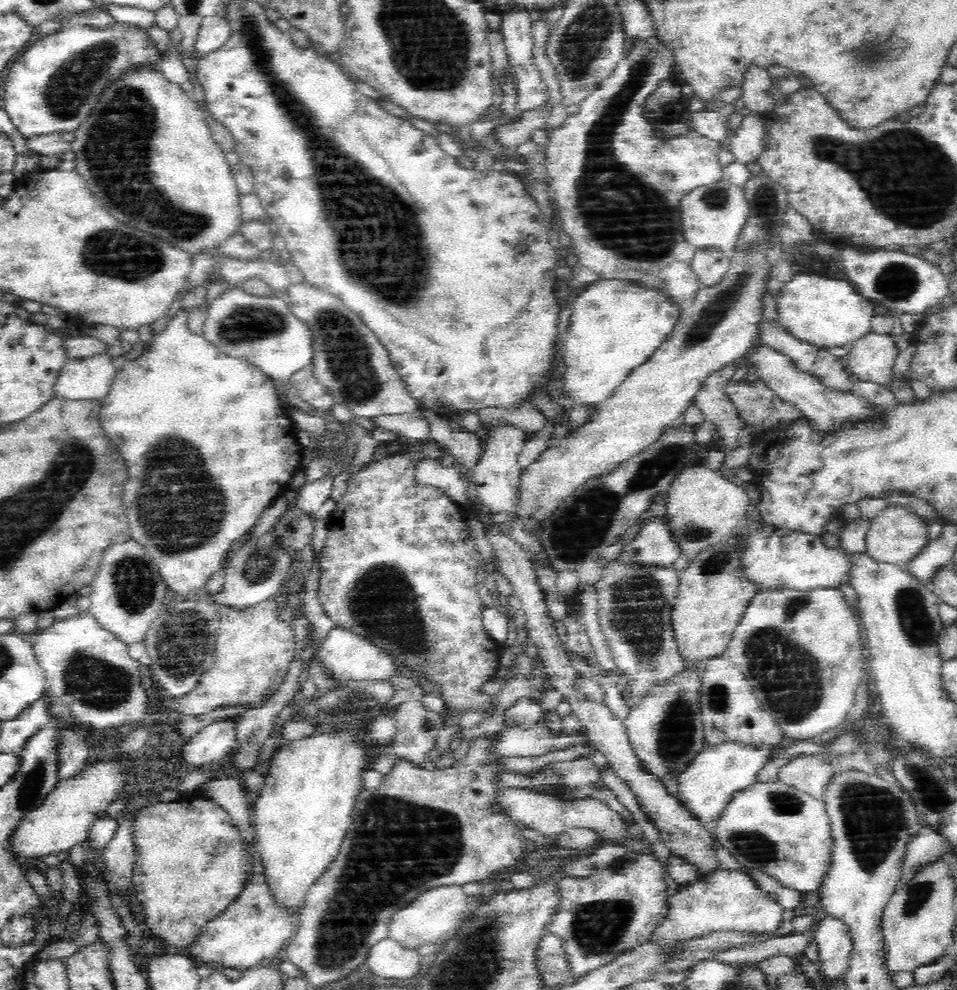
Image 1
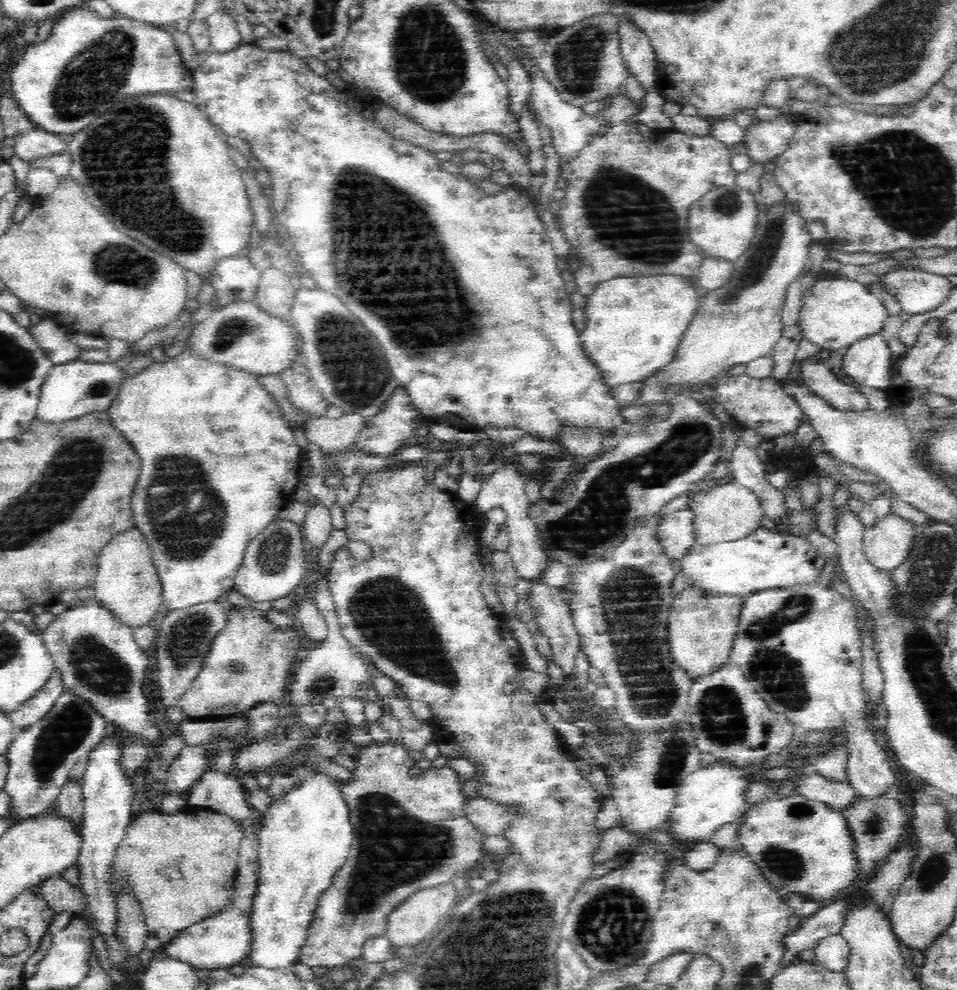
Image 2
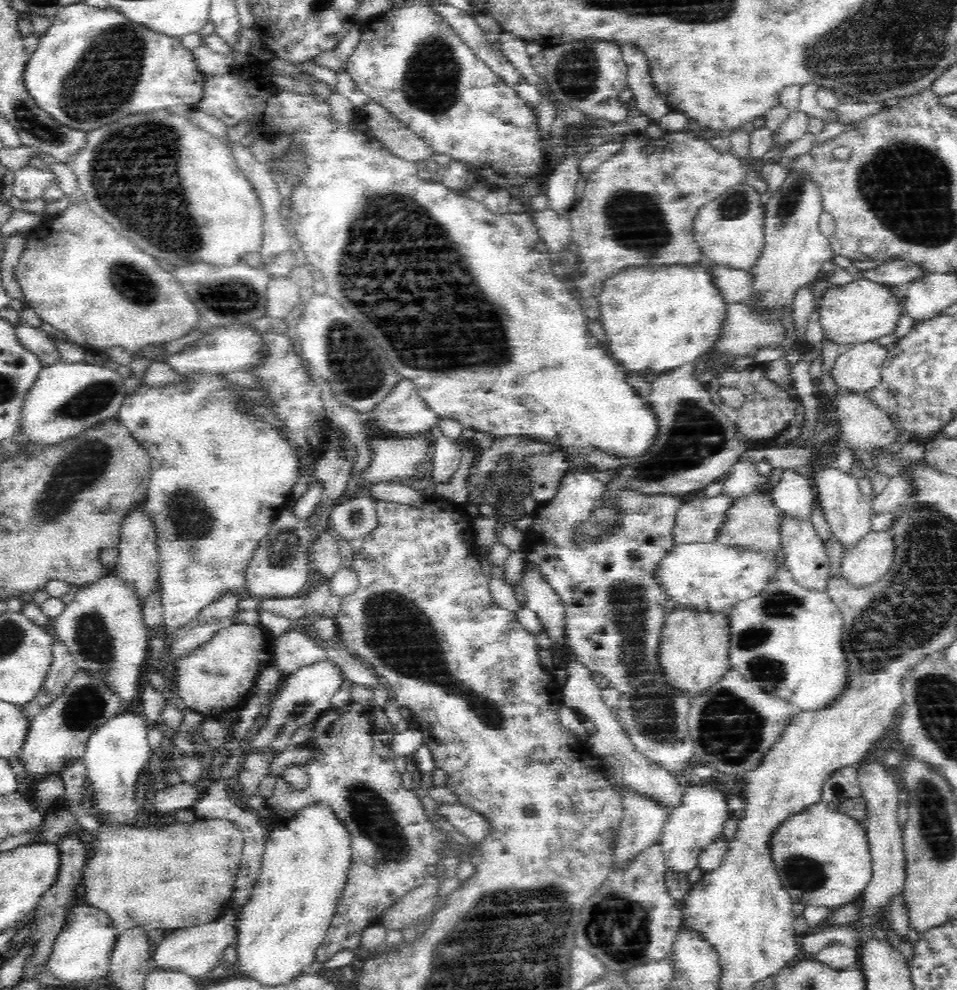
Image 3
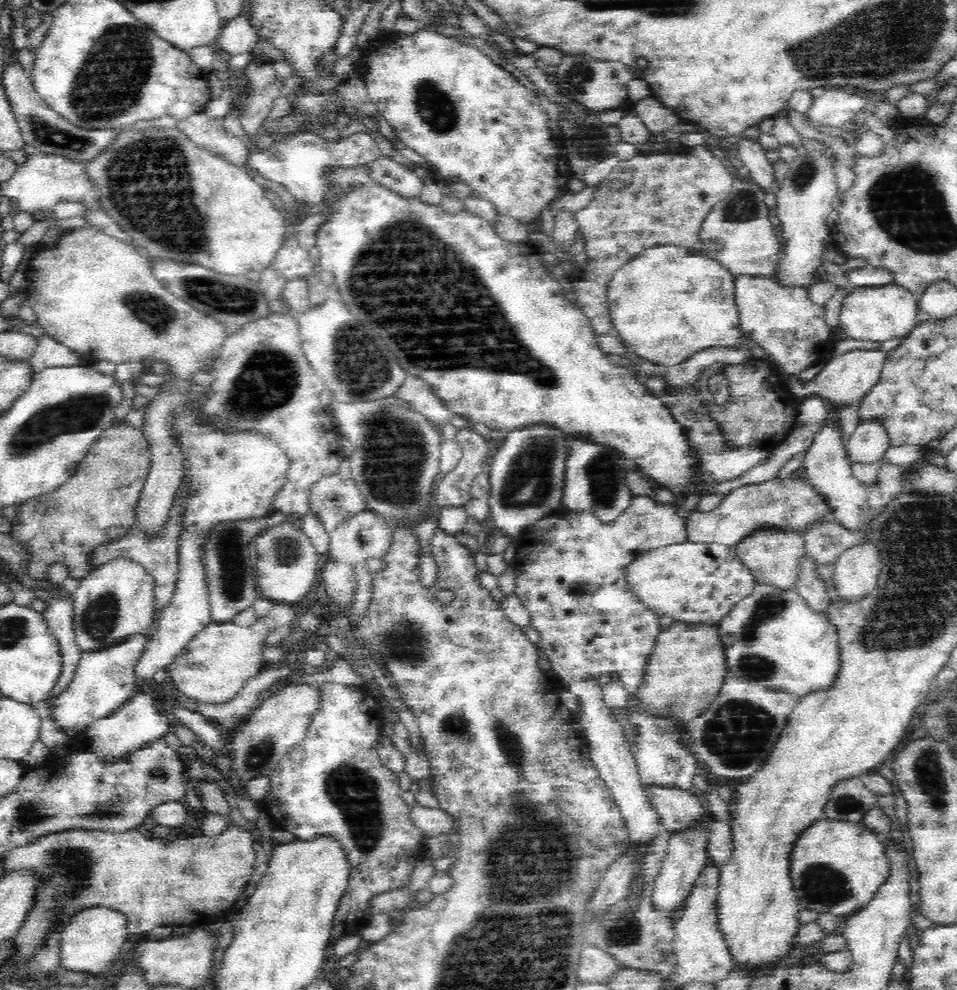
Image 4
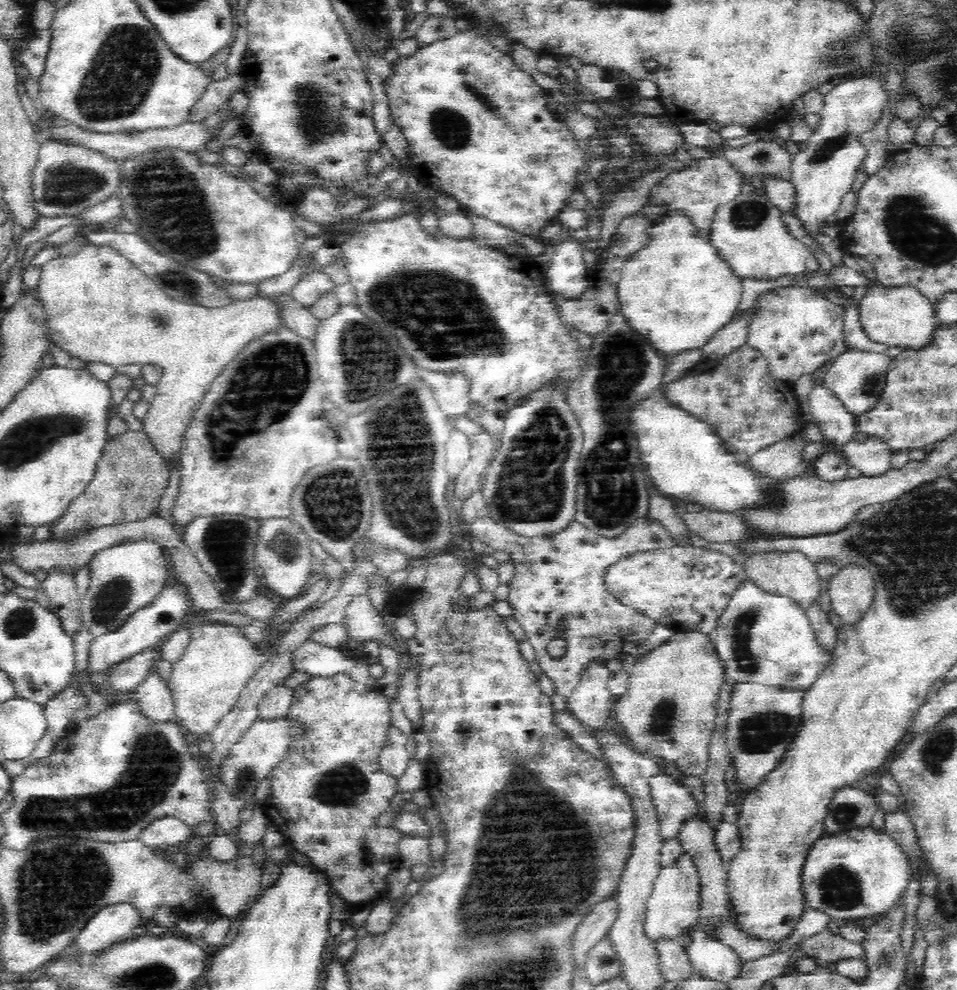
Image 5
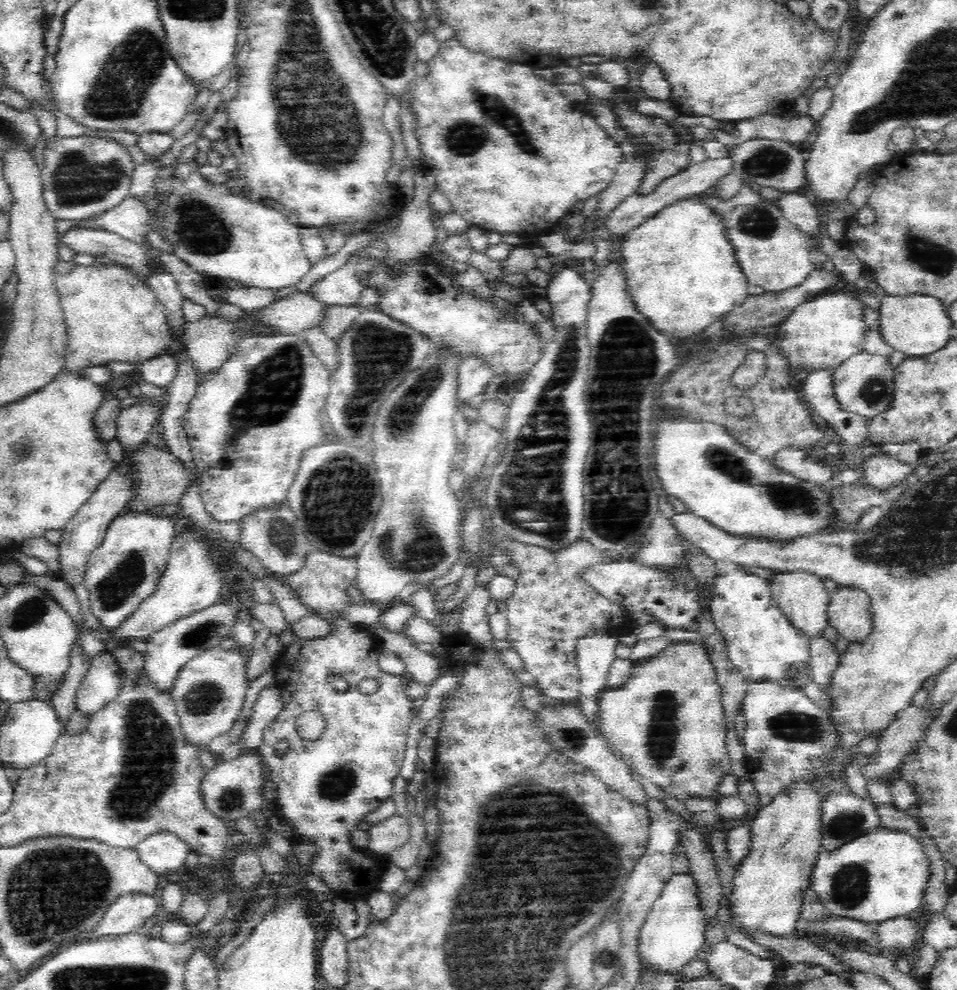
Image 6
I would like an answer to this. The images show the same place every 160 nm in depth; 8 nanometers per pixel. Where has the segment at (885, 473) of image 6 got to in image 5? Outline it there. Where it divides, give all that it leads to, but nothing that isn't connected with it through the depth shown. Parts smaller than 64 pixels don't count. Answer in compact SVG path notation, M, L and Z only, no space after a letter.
M868 435L864 442L852 440L843 448L845 460L864 476L878 476L892 469L890 457L893 452L888 443L872 435Z

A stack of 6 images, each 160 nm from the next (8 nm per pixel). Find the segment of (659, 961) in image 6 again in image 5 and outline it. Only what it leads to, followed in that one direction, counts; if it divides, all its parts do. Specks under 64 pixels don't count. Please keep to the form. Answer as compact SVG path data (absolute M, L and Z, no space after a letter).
M683 854L671 866L662 868L647 900L644 931L652 942L660 937L679 937L694 928L699 915L700 878L692 855Z

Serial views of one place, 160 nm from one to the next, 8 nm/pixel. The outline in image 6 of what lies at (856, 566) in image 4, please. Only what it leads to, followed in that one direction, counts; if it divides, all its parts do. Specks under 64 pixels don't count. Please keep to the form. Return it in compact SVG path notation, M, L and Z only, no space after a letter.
M838 584L829 595L828 624L848 642L861 641L870 632L872 617L870 595L862 587Z

